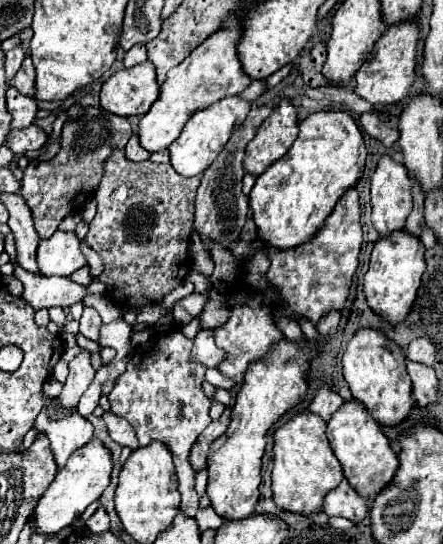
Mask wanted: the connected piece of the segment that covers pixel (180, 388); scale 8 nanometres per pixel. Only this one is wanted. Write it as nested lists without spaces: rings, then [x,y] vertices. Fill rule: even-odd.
[[[175,325],[175,327],[169,327],[165,333],[159,333],[159,335],[151,337],[145,345],[137,345],[133,349],[133,353],[129,355],[127,371],[115,381],[115,387],[109,393],[111,413],[115,413],[115,415],[119,415],[119,417],[123,417],[131,423],[131,427],[137,433],[139,445],[147,445],[153,439],[169,445],[171,453],[173,453],[173,463],[175,463],[175,469],[177,469],[177,477],[179,477],[181,509],[187,511],[187,515],[195,515],[197,509],[199,509],[199,495],[195,491],[195,469],[189,461],[189,455],[191,455],[191,447],[195,445],[201,431],[211,423],[209,409],[211,409],[211,403],[213,403],[201,389],[205,367],[201,363],[193,363],[191,357],[189,357],[191,343],[193,341],[183,337],[179,327]]]

